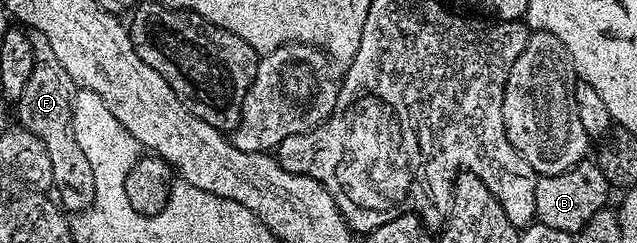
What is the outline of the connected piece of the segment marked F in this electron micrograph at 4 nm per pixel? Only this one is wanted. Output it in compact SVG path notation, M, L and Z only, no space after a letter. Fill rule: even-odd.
M31 32L34 45L34 70L26 83L25 92L16 101L18 107L19 126L29 130L40 138L50 155L53 165L52 186L57 192L64 194L64 202L68 203L67 212L87 212L96 202L96 185L92 182L88 163L84 160L82 150L72 135L72 111L75 103L76 83L62 68L58 57L54 57L54 49L50 49L50 41L42 37L42 33Z

